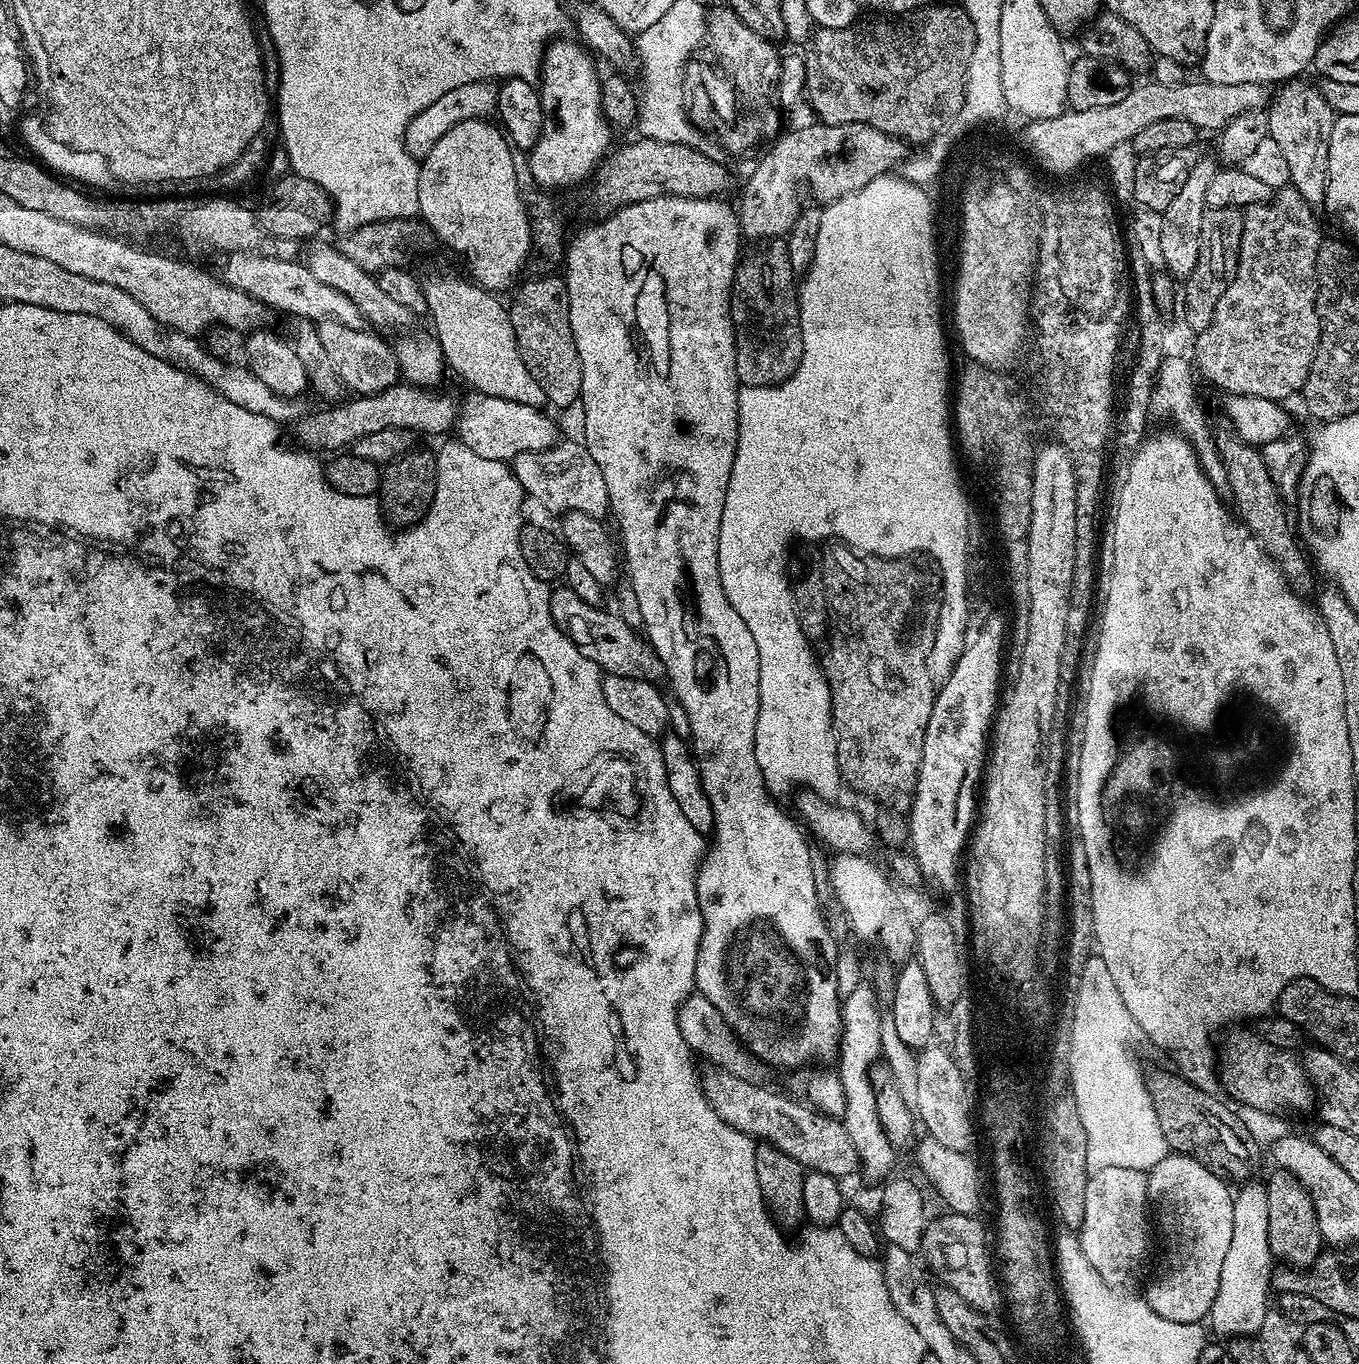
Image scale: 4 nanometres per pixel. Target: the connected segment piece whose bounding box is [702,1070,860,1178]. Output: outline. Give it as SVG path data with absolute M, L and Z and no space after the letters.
M712 1070L709 1076L703 1077L702 1083L704 1097L727 1124L745 1132L749 1138L778 1146L778 1150L790 1154L790 1158L797 1160L805 1170L825 1172L837 1178L858 1172L858 1150L854 1148L843 1119L826 1116L803 1099L791 1100L784 1092L759 1088L759 1083L743 1080L723 1070Z

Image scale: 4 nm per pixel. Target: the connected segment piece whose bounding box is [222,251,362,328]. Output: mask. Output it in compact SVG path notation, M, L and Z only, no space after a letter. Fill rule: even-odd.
M259 251L234 252L227 257L228 265L224 268L223 283L231 288L242 290L254 299L263 301L269 309L289 312L292 318L319 322L333 320L342 322L351 328L361 327L362 317L358 306L346 298L334 286L326 286L326 282L318 282L314 274L310 274L307 263L296 260L279 260L276 256L260 256Z

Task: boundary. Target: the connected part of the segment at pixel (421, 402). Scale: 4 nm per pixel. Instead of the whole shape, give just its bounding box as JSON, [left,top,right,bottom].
[294,382,458,454]

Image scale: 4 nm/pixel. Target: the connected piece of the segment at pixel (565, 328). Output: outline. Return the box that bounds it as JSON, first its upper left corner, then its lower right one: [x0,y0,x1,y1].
[510,275,582,408]

